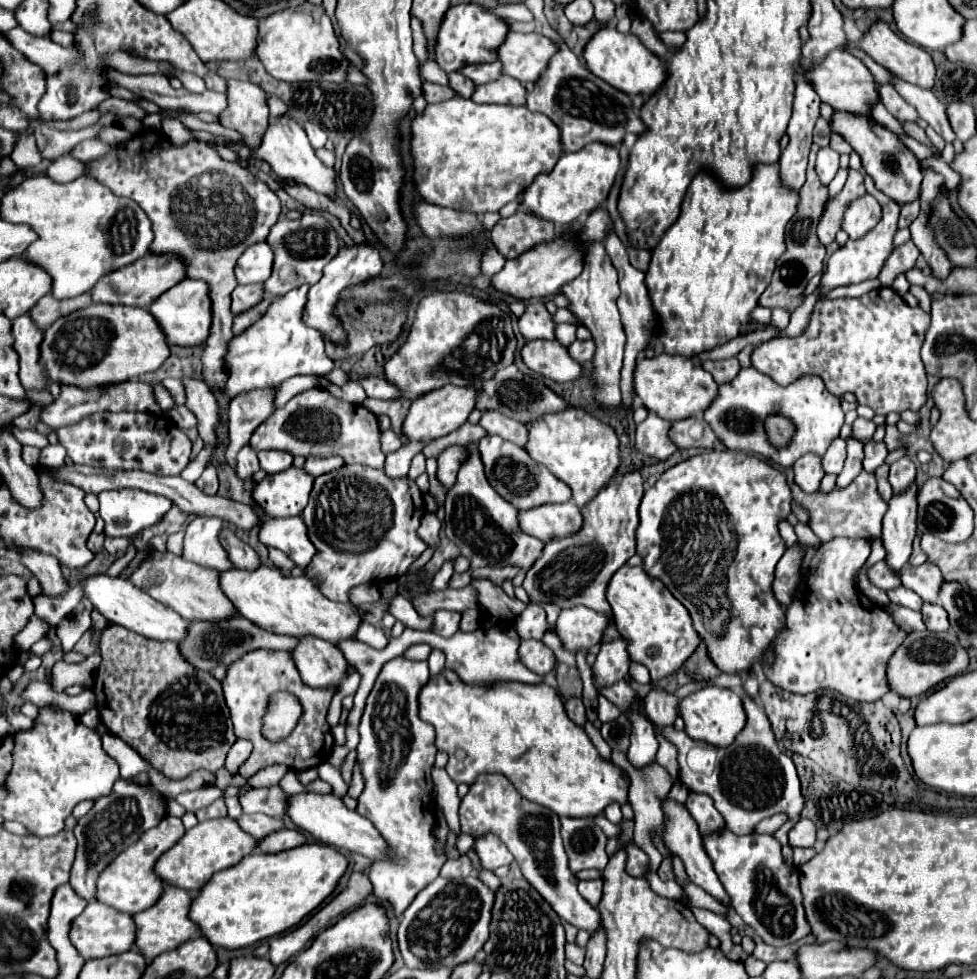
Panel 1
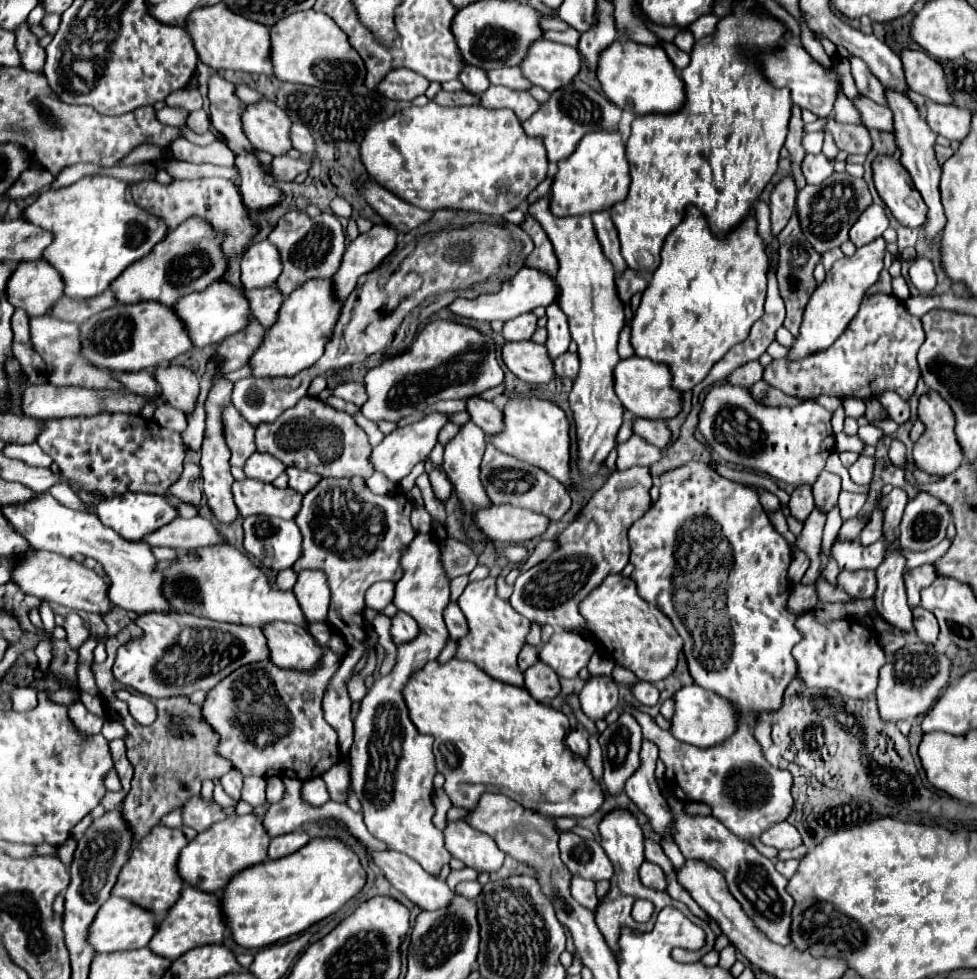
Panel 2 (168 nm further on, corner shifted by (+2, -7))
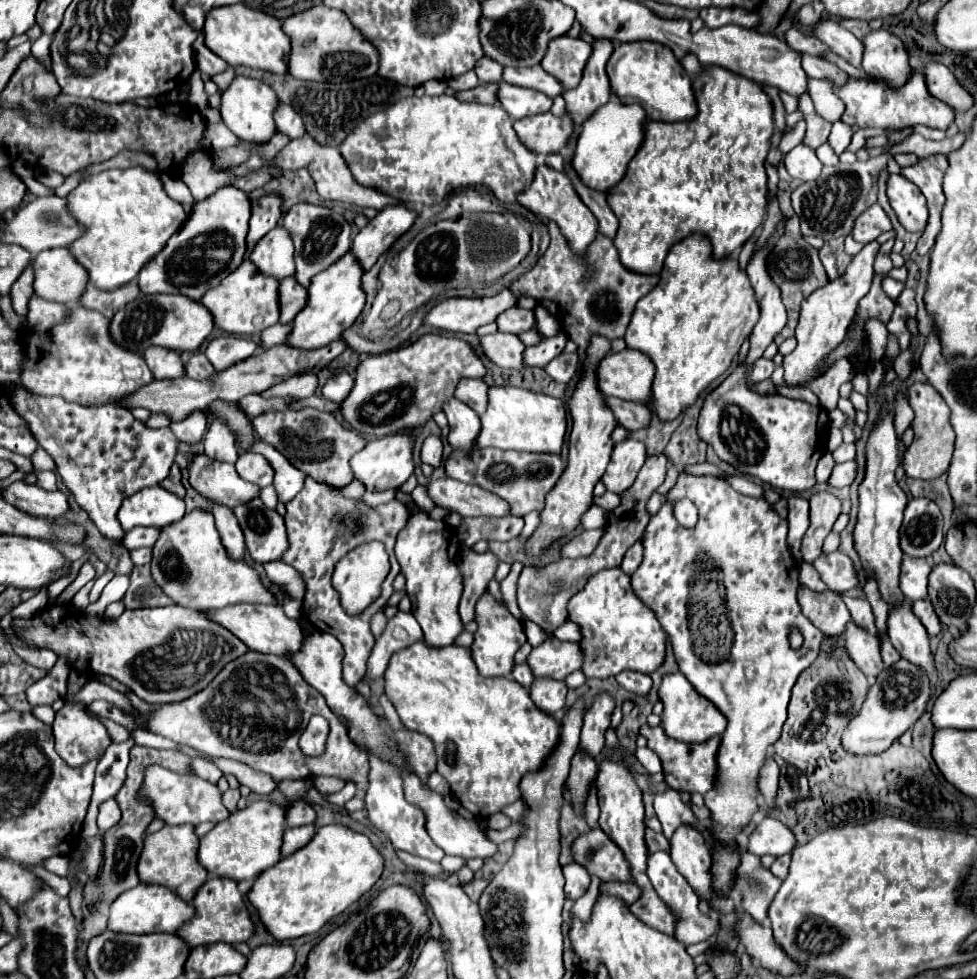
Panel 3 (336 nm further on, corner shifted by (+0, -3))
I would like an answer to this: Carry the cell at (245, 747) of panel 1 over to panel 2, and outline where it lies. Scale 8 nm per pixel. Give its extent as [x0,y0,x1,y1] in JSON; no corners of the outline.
[221,770,243,800]

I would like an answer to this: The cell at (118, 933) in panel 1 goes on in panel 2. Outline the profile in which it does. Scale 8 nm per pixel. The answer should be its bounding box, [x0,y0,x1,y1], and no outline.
[89,896,159,952]

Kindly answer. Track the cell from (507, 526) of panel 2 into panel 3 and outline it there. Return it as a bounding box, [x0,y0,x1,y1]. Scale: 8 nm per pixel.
[427,478,511,518]

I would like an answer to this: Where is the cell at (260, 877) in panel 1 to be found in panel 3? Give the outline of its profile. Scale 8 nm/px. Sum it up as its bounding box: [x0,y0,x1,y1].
[247,824,383,940]

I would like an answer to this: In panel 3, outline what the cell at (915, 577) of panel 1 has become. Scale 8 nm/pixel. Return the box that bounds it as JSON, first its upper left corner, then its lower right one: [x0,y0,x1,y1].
[899,558,933,602]

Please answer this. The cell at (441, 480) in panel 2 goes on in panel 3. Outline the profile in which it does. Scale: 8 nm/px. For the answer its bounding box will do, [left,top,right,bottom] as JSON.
[421,436,443,468]

